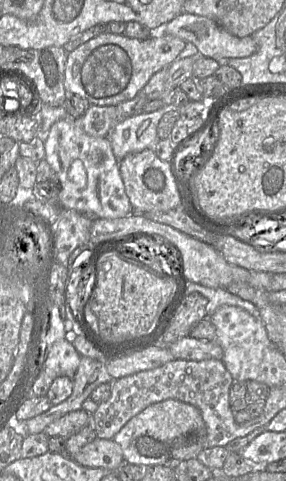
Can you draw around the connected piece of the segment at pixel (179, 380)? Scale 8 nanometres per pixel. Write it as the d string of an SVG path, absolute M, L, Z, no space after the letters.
M174 359L157 368L140 371L116 379L111 384L110 397L98 404L92 415L96 436L113 439L121 428L148 406L166 399L176 399L199 409L207 427L205 448L223 446L254 431L256 425L242 429L234 419L229 392L234 380L222 360L200 361Z

